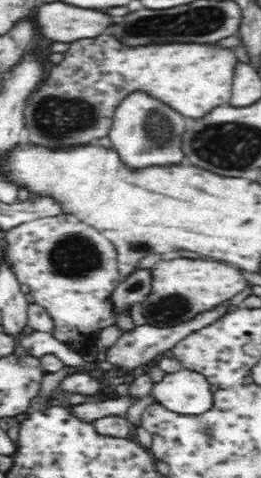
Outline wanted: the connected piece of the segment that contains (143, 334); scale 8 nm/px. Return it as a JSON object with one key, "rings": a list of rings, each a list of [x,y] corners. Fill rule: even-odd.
{"rings":[[[225,307],[220,314],[216,314],[211,309],[198,313],[189,321],[168,328],[152,326],[147,323],[141,326],[135,326],[130,330],[123,332],[113,345],[109,345],[109,347],[105,349],[106,361],[113,364],[115,367],[119,367],[119,369],[124,372],[132,373],[139,367],[148,365],[150,362],[155,363],[159,356],[164,356],[166,354],[171,355],[174,345],[177,344],[179,340],[185,339],[185,336],[193,333],[193,331],[197,331],[198,329],[217,321],[221,315],[227,313],[227,311],[231,310]]]}

